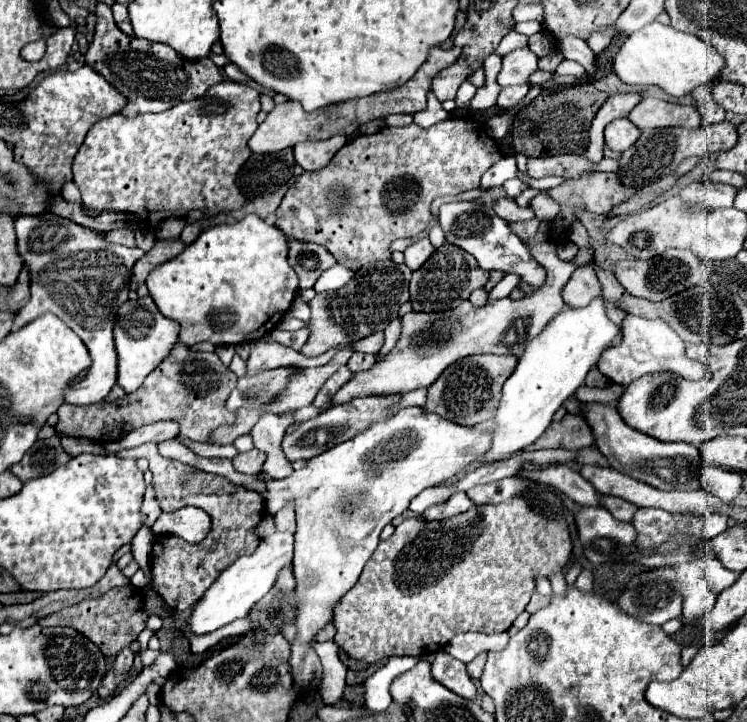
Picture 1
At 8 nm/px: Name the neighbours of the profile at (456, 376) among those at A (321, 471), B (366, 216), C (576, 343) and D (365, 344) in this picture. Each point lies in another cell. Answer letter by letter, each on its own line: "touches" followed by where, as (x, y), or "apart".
A: touches (446, 418)
B: apart
C: touches (502, 387)
D: apart

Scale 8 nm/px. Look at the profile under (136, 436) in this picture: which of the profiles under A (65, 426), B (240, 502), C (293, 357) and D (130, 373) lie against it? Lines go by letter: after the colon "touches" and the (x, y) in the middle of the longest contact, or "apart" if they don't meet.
A: touches (147, 424)
B: touches (136, 446)
C: apart
D: apart

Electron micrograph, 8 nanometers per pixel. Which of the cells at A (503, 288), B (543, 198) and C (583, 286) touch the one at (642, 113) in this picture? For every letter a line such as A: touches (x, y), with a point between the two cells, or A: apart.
A: apart
B: apart
C: apart

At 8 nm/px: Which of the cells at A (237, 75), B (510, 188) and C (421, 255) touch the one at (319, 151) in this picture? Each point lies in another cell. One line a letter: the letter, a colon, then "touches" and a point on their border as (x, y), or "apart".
A: apart
B: apart
C: apart

